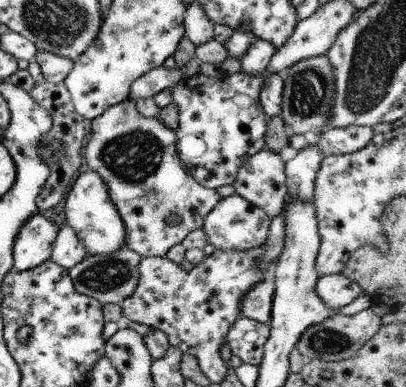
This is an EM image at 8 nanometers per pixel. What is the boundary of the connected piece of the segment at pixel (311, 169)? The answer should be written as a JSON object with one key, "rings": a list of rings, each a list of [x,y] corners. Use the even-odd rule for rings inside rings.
{"rings":[[[309,143],[295,158],[286,162],[287,199],[312,200],[315,179],[324,158],[320,148]]]}

